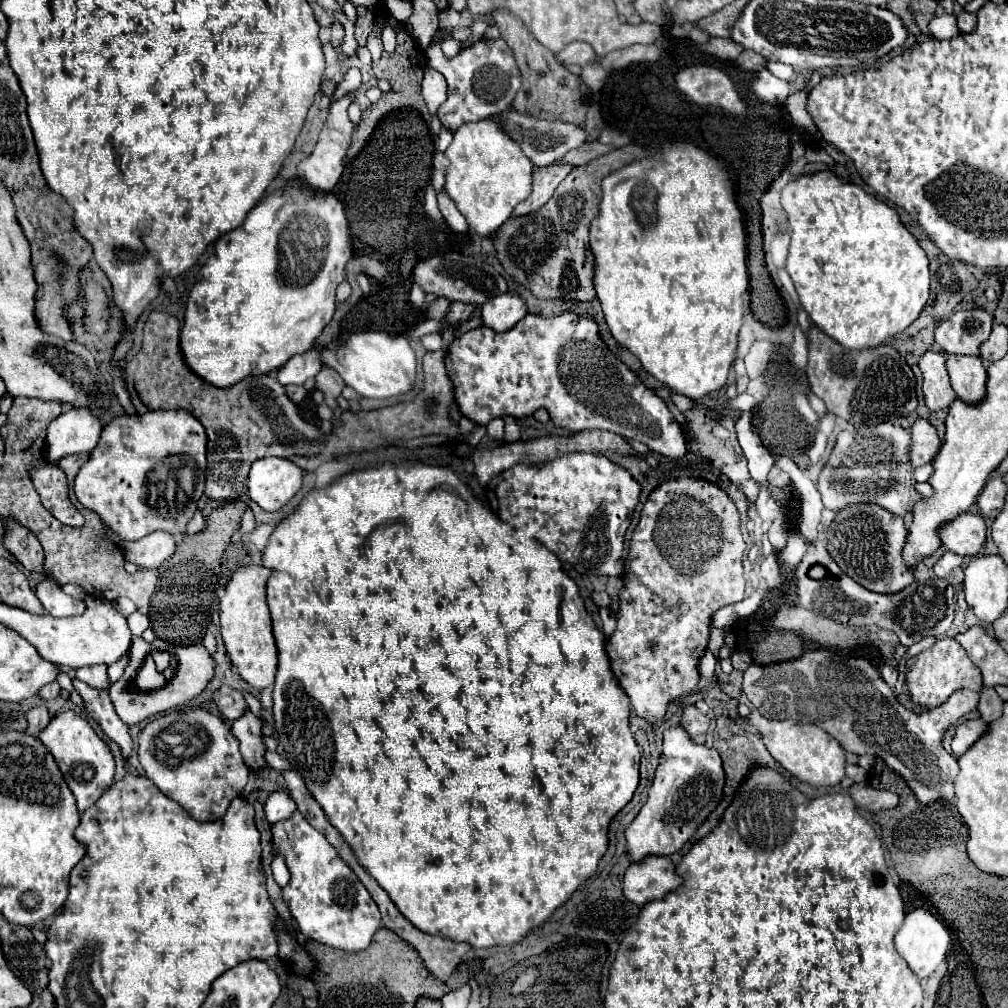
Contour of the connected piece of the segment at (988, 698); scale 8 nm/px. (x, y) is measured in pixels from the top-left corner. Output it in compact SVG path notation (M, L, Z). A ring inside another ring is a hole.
M984 688L980 692L980 704L978 704L978 712L980 712L980 718L984 718L986 722L992 722L994 718L1000 716L1002 712L1002 698L996 694L994 688Z

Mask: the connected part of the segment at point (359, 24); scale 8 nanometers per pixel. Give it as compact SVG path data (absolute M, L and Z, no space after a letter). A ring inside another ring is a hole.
M360 10L358 12L358 20L356 20L356 32L354 32L354 36L356 36L360 46L366 46L366 36L370 34L372 28L374 28L372 14L368 14L366 10Z

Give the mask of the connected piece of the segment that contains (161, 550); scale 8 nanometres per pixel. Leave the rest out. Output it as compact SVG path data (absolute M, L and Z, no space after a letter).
M152 532L138 542L120 542L118 544L124 558L134 562L138 568L158 568L166 558L174 554L176 538L168 532Z

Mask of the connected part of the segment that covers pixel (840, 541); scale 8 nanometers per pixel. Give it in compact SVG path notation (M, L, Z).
M854 504L836 512L828 528L828 552L836 564L858 584L872 592L892 594L916 580L914 570L904 564L902 552L906 544L906 526L902 518L884 512L872 504Z

